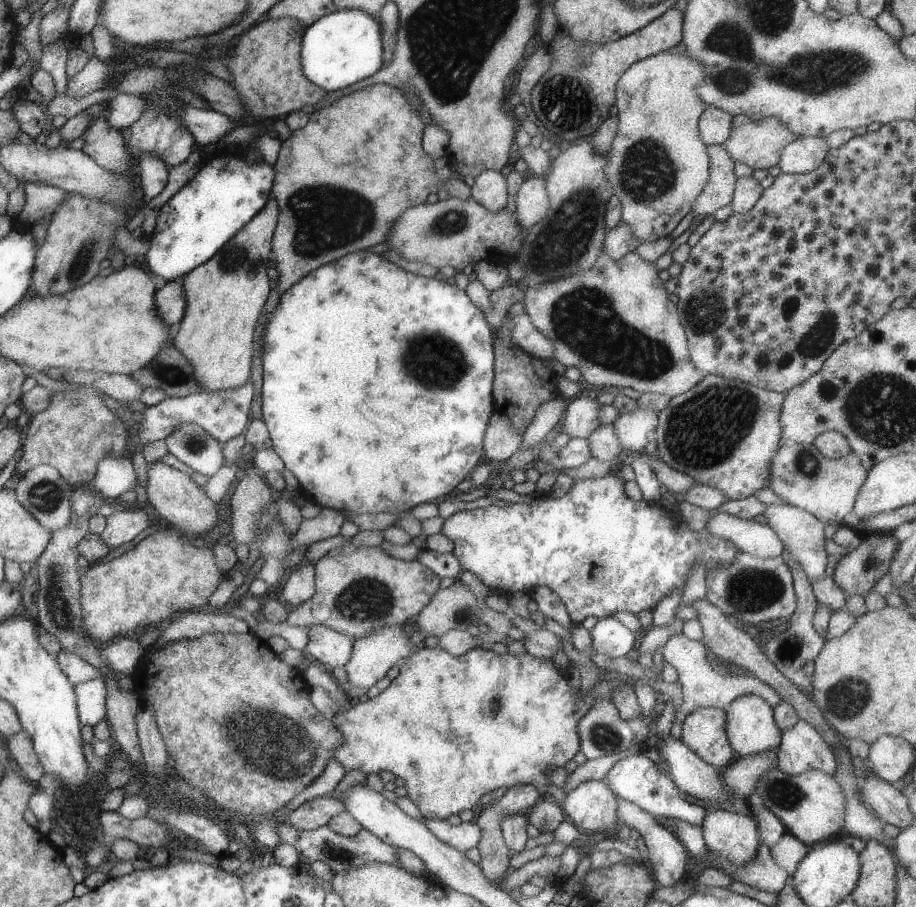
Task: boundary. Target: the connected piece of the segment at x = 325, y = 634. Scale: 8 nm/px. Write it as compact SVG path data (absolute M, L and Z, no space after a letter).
M308 626L308 638L303 654L313 661L320 662L332 670L337 666L344 666L350 660L354 640L332 630L330 626Z

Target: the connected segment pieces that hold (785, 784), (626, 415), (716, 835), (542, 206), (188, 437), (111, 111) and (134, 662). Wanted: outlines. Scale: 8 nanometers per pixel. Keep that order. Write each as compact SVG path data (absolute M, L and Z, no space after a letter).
M775 766L762 774L762 778L756 782L754 793L762 798L764 807L783 821L787 832L804 844L815 846L840 835L846 816L846 796L835 776L816 769L803 772L802 775L790 776Z
M636 406L632 412L621 412L612 426L623 450L628 450L628 453L640 453L658 424L659 414L656 414L654 408Z
M723 809L712 812L706 810L702 828L707 847L720 858L726 858L736 866L754 860L761 840L757 823L752 816Z
M529 177L523 180L516 192L516 216L524 228L529 229L546 218L551 208L551 196L547 190L547 181L543 177Z
M182 424L164 441L169 452L194 473L211 477L226 464L224 443L210 432L204 432L200 424Z
M120 94L112 99L102 114L108 118L110 126L122 131L136 124L136 120L148 110L148 100L137 94Z
M120 637L118 640L106 645L102 650L110 666L121 676L134 676L136 667L140 664L145 648L138 644L134 638Z

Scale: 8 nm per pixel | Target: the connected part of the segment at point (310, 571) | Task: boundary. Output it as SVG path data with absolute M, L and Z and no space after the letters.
M303 562L296 566L280 592L280 600L288 607L294 608L304 604L315 595L315 565Z

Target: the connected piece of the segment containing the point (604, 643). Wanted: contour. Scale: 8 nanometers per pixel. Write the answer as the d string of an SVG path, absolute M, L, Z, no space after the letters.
M615 614L600 618L590 634L594 650L610 658L624 656L636 644L636 634L626 628Z

